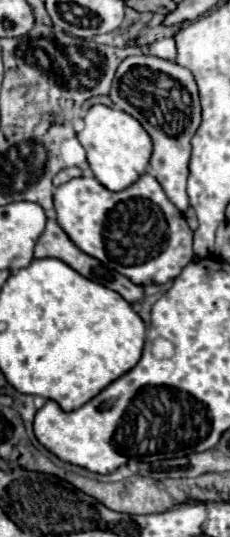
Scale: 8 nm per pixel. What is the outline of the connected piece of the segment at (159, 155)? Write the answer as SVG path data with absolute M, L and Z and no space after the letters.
M138 55L126 57L114 77L110 99L116 107L132 115L146 133L152 137L154 153L150 159L150 167L170 197L170 201L180 209L188 209L188 193L186 193L186 179L188 179L188 161L190 161L190 139L194 137L196 129L202 121L202 107L198 99L198 89L192 73L180 67L174 61L166 61L160 57Z

